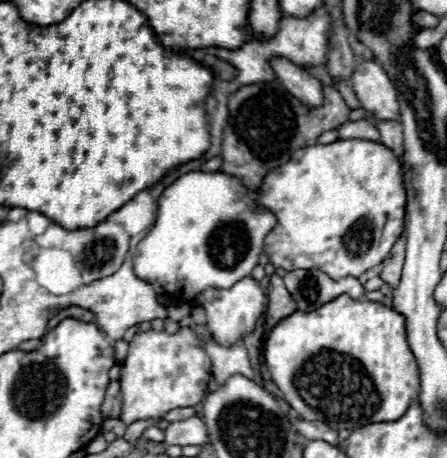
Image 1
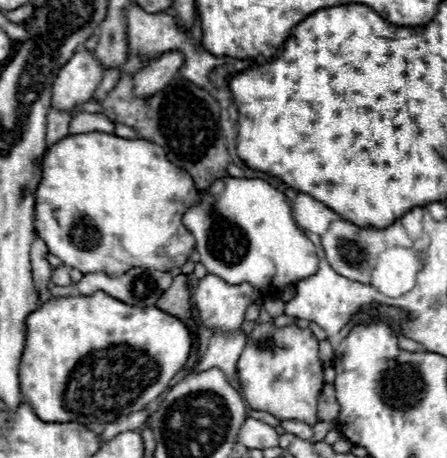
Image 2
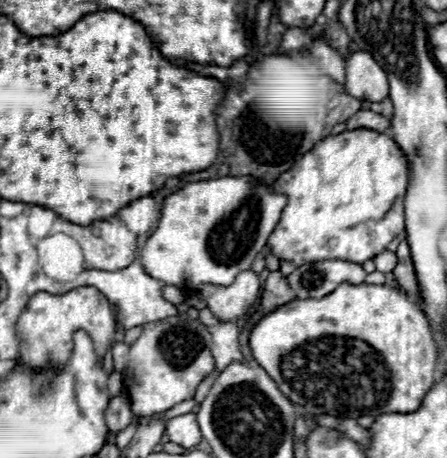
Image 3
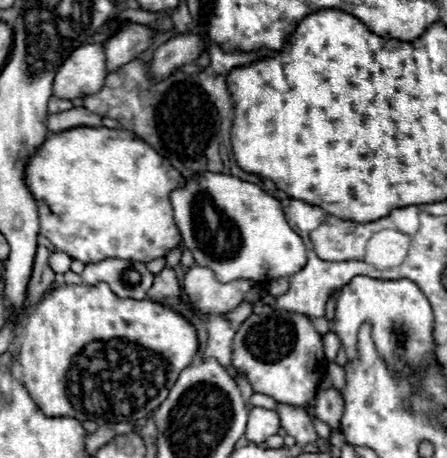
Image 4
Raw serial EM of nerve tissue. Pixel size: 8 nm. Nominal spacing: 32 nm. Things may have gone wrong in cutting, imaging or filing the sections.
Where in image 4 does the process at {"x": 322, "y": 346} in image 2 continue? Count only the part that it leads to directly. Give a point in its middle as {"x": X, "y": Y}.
{"x": 330, "y": 344}

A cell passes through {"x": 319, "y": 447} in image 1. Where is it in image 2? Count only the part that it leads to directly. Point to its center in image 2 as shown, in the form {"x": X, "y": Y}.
{"x": 119, "y": 457}

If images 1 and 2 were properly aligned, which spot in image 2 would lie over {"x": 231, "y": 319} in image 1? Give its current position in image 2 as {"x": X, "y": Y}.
{"x": 225, "y": 315}

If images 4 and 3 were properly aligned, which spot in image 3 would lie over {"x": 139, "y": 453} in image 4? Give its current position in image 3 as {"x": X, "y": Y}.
{"x": 314, "y": 446}

